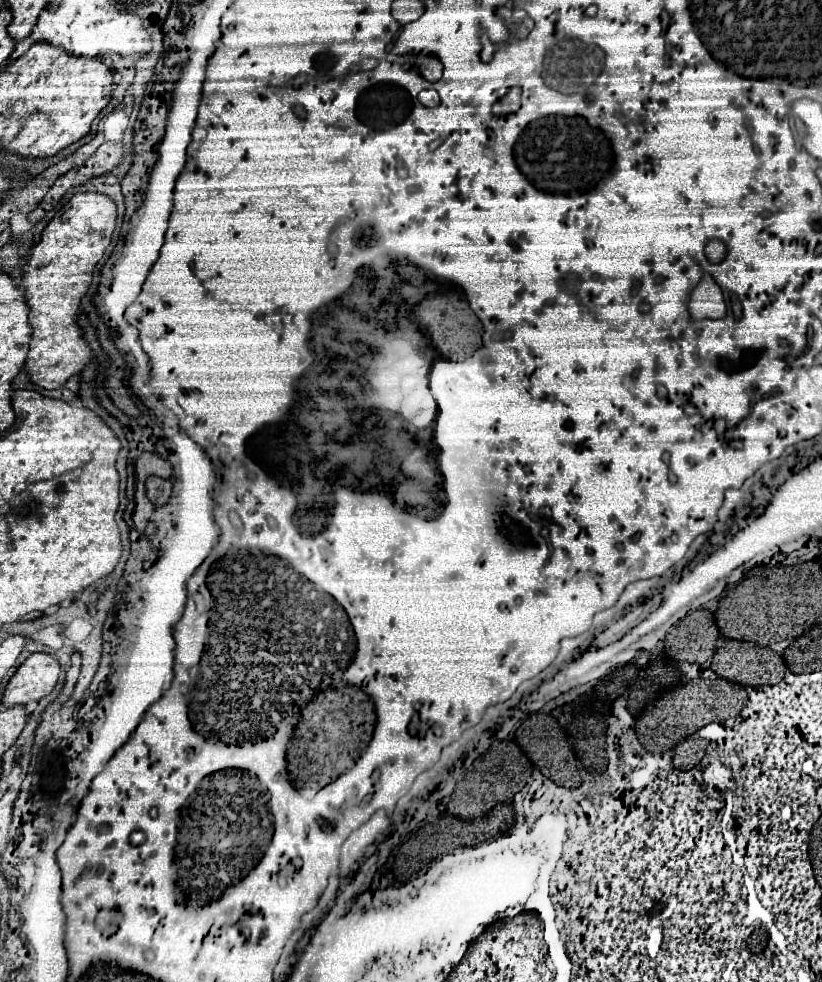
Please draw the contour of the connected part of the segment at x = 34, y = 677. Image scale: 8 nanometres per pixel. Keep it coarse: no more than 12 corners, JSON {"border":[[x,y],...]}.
{"border":[[36,652],[10,678],[6,708],[48,696],[60,676],[52,654]]}

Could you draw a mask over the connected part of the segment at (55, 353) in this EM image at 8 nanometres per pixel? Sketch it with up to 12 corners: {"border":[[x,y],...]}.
{"border":[[74,194],[32,248],[30,380],[60,388],[94,358],[76,322],[117,207]]}

